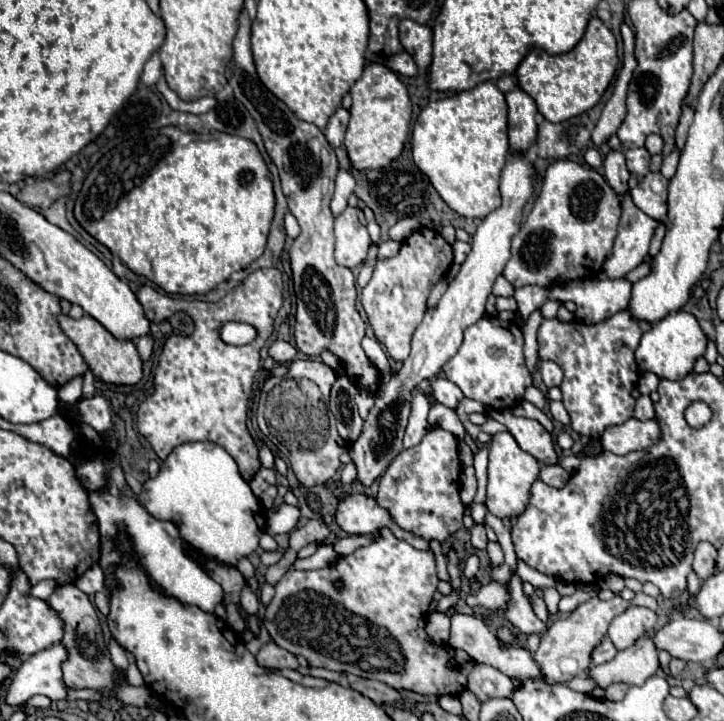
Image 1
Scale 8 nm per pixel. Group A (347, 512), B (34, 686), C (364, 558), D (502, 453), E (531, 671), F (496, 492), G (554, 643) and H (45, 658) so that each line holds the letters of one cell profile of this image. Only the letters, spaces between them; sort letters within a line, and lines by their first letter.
A
B H
C
D F
E
G

